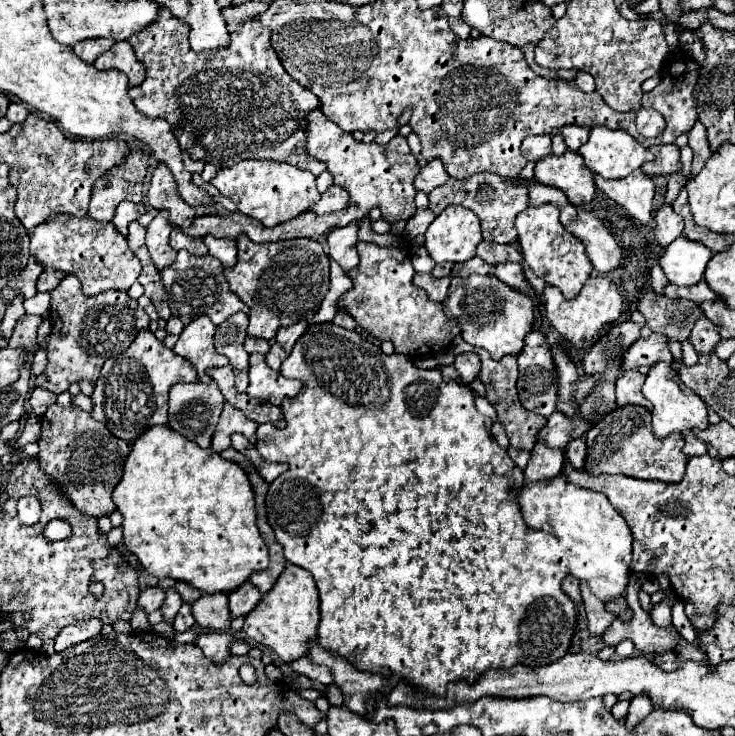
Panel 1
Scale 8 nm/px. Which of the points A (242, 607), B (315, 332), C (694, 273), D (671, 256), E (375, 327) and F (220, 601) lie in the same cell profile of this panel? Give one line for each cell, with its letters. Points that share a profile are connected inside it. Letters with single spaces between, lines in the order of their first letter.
A
B
C D
E
F

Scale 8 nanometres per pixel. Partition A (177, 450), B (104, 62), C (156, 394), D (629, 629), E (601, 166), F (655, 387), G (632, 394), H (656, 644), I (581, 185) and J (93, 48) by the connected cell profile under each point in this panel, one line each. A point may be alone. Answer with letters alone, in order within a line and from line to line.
A
B
C
D H
E
F
G
I
J

